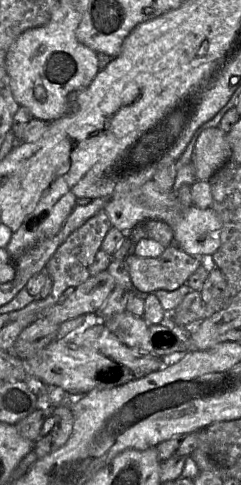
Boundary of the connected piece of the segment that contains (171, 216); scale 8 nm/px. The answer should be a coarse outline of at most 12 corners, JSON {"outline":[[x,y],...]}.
{"outline":[[154,180],[105,205],[123,233],[147,220],[173,231],[191,256],[212,256],[221,221],[210,207],[183,210]]}

